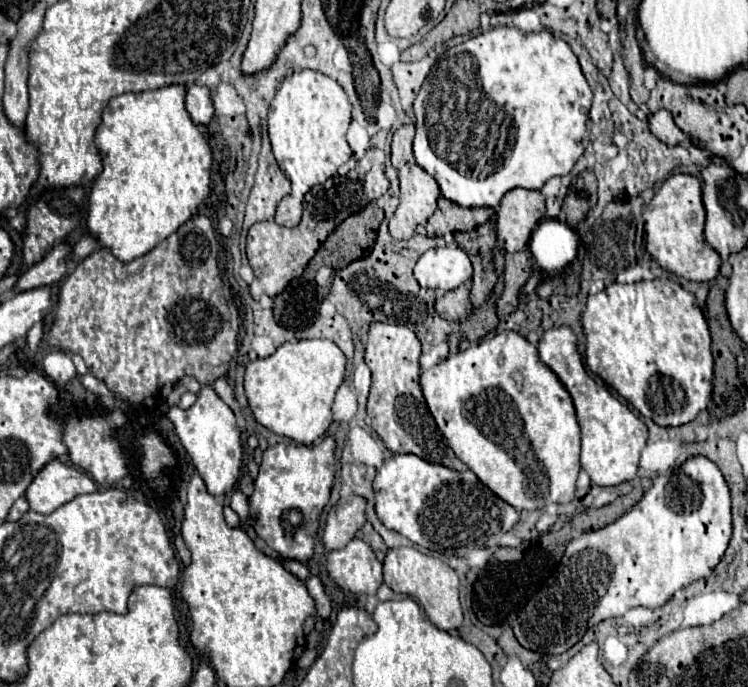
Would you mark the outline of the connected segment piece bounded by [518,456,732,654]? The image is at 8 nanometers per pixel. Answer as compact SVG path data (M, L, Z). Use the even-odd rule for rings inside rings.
M692 456L680 468L672 470L672 474L656 476L644 498L622 518L600 530L582 532L578 538L568 542L560 560L564 568L558 568L556 584L546 590L548 594L532 596L530 604L518 616L520 632L524 632L524 638L518 638L518 642L538 654L562 654L572 648L590 626L606 618L624 616L634 606L658 608L668 602L676 590L710 576L724 556L730 536L732 514L726 480L712 460Z

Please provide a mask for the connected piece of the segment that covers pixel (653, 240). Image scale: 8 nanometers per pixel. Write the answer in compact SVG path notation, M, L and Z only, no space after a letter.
M672 174L645 208L645 244L650 256L668 272L696 282L710 282L720 272L720 256L704 240L706 210L702 204L702 180L688 174Z

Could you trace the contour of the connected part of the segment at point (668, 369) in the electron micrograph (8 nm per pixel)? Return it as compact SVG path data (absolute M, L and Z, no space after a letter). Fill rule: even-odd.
M650 280L638 284L610 284L606 290L588 298L586 312L582 316L582 326L586 334L586 362L594 374L598 374L606 384L610 384L622 398L626 398L644 418L652 418L658 426L682 426L692 422L704 408L712 402L712 376L714 376L714 358L710 352L710 332L702 310L696 306L696 298L686 292L678 282L672 280Z

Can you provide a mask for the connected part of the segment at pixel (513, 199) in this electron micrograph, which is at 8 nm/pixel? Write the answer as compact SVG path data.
M514 188L510 190L496 210L498 242L508 252L520 252L528 246L532 230L544 218L544 196L536 190Z

